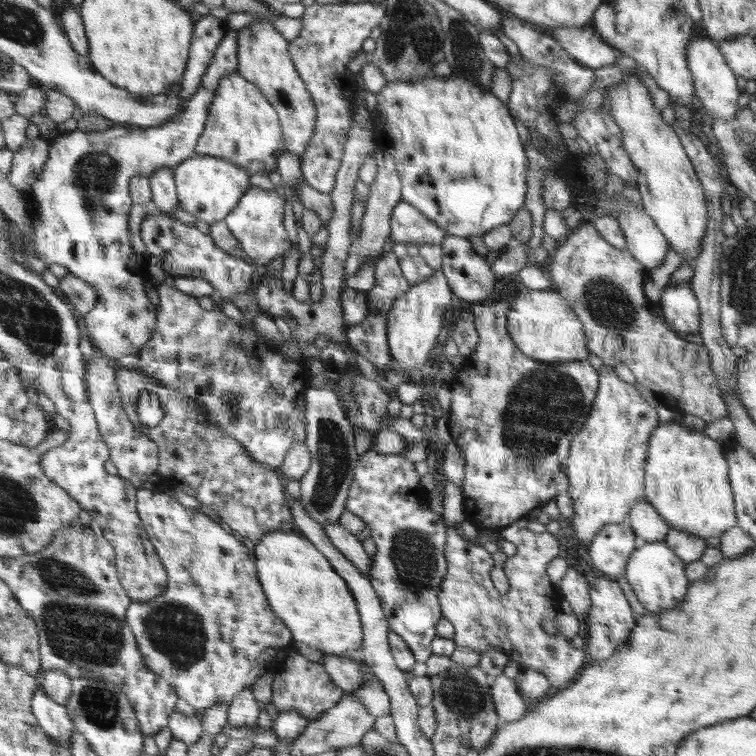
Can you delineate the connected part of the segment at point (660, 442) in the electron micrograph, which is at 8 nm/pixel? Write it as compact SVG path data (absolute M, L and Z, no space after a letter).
M680 419L659 424L653 430L644 470L645 499L656 507L656 511L664 517L670 527L707 539L710 536L720 537L724 531L737 524L729 466L721 445L704 433L682 426Z

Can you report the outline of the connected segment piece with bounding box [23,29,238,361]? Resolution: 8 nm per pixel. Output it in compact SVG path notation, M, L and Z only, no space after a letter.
M229 29L202 76L198 92L189 98L182 112L166 123L151 127L114 124L108 130L98 132L84 132L76 128L73 131L66 131L62 136L58 134L50 141L49 156L42 173L26 198L33 222L23 232L29 232L28 239L30 247L34 249L34 256L38 256L46 264L65 266L68 272L93 284L100 292L98 304L88 314L80 316L79 320L96 350L111 360L138 354L150 341L156 329L157 308L148 301L143 286L144 278L150 276L145 271L148 261L132 250L129 238L128 216L133 205L129 196L130 180L133 176L149 178L158 168L175 168L187 158L194 156L194 147L204 131L208 109L214 100L220 78L226 73L236 71L237 68L238 31Z

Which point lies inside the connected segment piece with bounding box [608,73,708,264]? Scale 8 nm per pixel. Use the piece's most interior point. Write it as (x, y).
(672, 195)

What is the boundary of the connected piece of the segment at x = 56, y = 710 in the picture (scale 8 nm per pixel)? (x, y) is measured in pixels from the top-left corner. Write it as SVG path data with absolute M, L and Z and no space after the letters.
M38 688L32 698L32 715L36 717L40 728L56 743L64 748L70 748L70 738L74 734L74 723L68 717L64 705L57 704L51 700L42 690Z

